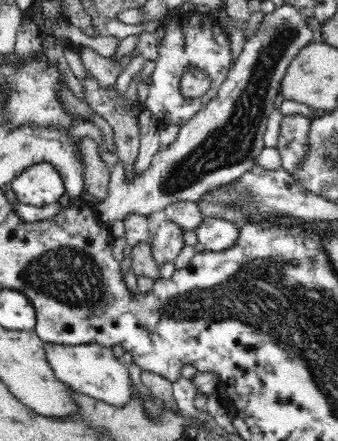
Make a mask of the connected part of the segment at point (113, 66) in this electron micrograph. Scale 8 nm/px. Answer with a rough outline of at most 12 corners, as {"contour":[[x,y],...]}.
{"contour":[[88,46],[78,47],[83,65],[104,88],[132,59],[128,54],[112,61]]}

